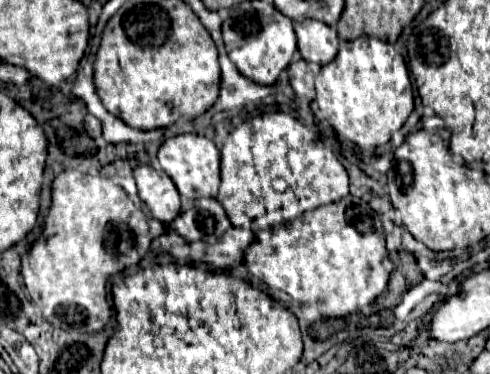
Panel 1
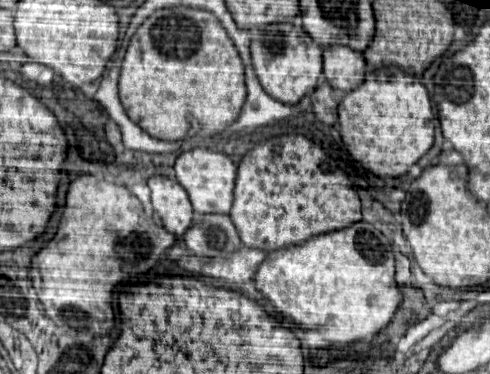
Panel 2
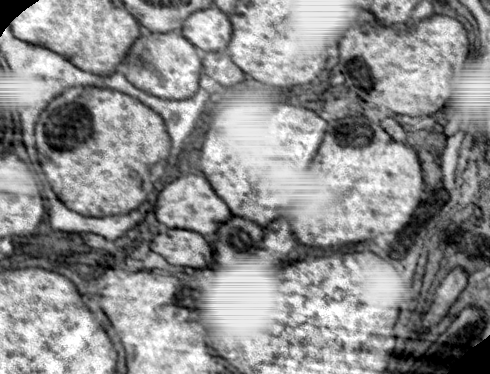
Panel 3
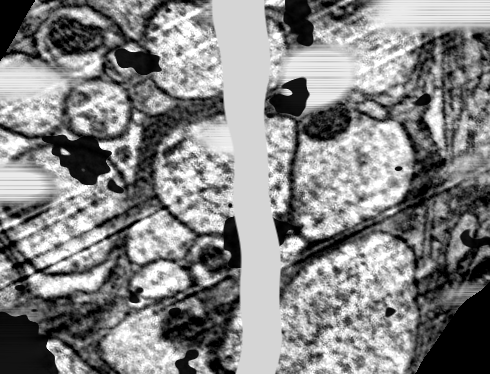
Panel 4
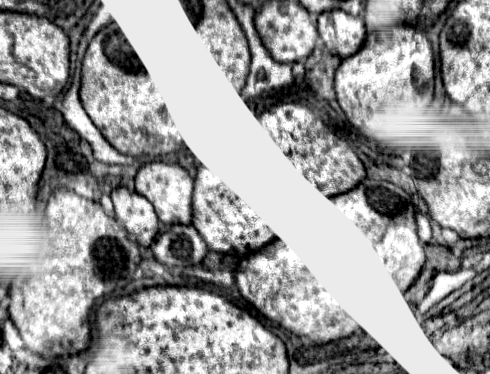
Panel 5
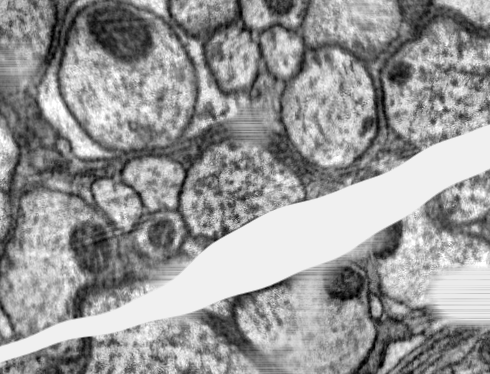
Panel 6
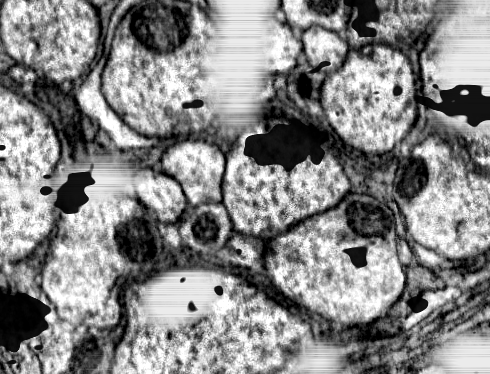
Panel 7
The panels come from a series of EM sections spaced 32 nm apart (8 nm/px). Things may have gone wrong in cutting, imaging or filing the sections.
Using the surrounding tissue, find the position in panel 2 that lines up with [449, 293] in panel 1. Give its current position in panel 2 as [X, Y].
[452, 328]

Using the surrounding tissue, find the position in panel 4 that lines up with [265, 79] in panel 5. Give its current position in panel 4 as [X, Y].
[129, 154]

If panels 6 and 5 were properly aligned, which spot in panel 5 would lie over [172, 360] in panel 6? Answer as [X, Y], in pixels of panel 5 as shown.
[191, 336]

